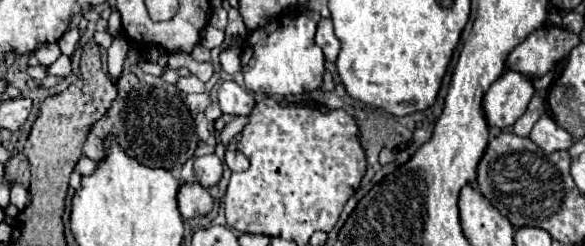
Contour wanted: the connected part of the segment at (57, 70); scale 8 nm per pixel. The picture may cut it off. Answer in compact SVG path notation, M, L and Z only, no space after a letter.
M61 53L61 57L53 65L49 65L47 69L49 69L49 75L63 75L63 77L67 77L71 73L71 59Z

